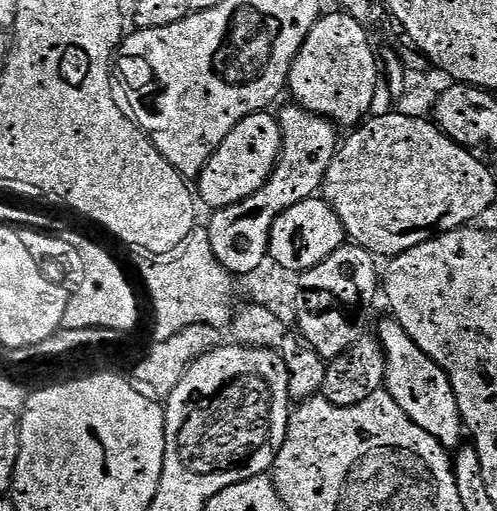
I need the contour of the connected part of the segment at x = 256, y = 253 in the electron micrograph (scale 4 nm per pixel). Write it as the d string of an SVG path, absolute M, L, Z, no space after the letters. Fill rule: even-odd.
M297 105L289 106L282 112L277 112L276 115L282 134L282 152L278 155L278 163L274 166L274 171L268 177L268 181L260 189L256 189L256 193L252 193L252 197L248 197L236 205L217 208L211 214L214 216L211 217L210 223L208 222L206 227L208 237L212 241L212 253L216 253L216 261L220 261L220 265L224 265L224 269L228 269L235 277L241 277L241 275L249 277L256 269L260 269L260 265L270 253L272 225L276 225L279 217L288 209L292 209L292 205L305 199L313 199L319 194L328 165L340 146L339 128L329 119Z

